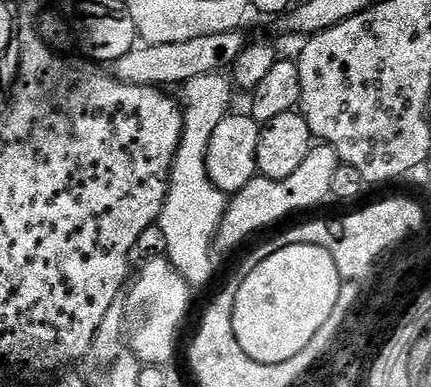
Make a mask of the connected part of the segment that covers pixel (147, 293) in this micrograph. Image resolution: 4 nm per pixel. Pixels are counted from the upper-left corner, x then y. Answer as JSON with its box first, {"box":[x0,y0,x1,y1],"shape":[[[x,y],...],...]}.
{"box":[130,257,192,365],"shape":[[[167,257],[149,259],[134,288],[142,302],[142,322],[131,335],[130,348],[145,365],[167,365],[176,352],[176,336],[189,308],[192,286]]]}

